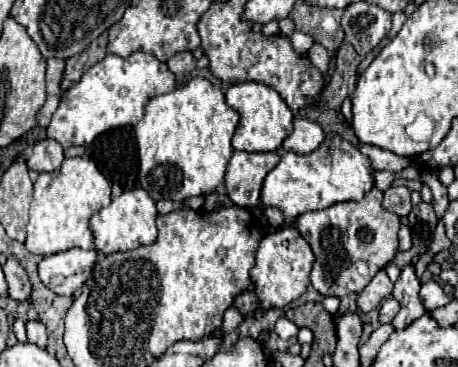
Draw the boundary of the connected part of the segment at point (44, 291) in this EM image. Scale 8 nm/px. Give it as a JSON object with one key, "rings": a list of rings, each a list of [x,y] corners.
{"rings":[[[32,256],[32,262],[24,262],[24,270],[32,282],[32,308],[38,320],[48,328],[48,350],[64,350],[64,314],[72,306],[72,296],[60,296],[52,292],[38,276],[40,256]]]}

